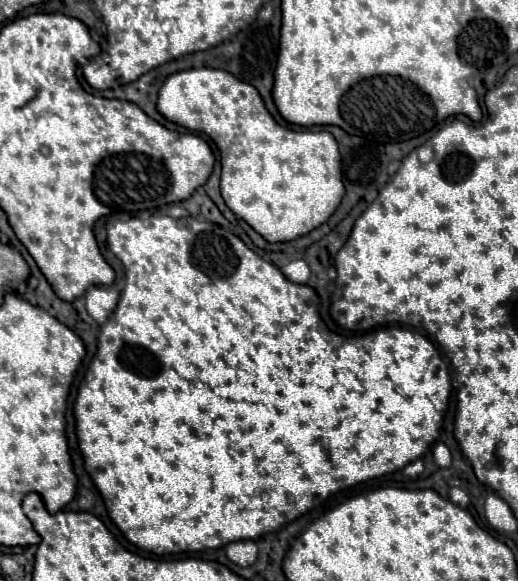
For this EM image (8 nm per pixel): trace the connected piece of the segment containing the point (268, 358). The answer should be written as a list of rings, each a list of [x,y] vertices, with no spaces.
[[[144,210],[128,220],[115,220],[106,232],[108,248],[126,268],[126,286],[114,314],[100,328],[98,352],[78,388],[74,416],[86,470],[100,490],[110,518],[138,548],[156,554],[180,554],[220,548],[238,540],[256,540],[320,506],[334,492],[396,472],[434,446],[452,386],[446,362],[426,336],[404,328],[378,328],[358,336],[332,332],[320,318],[320,296],[312,286],[290,282],[274,264],[252,252],[238,236],[208,220],[196,220],[192,216],[170,218]]]

